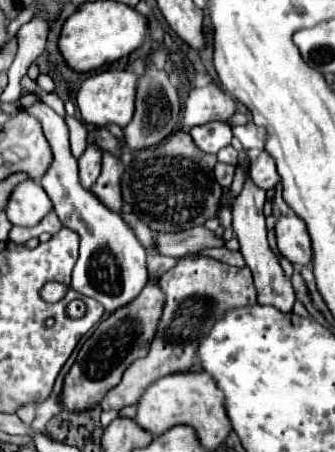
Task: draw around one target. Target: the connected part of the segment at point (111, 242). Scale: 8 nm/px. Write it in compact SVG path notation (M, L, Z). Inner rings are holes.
M43 100L23 108L27 114L33 114L43 126L43 134L53 148L53 164L41 180L47 196L53 202L53 210L61 218L61 224L75 230L81 236L79 260L73 270L71 288L95 298L103 304L103 308L111 314L119 310L119 306L127 306L133 298L139 296L143 286L147 284L147 266L145 266L145 248L135 238L133 230L123 222L123 218L109 208L105 208L89 190L79 184L77 174L77 158L73 158L69 150L69 128L65 120L49 108Z

